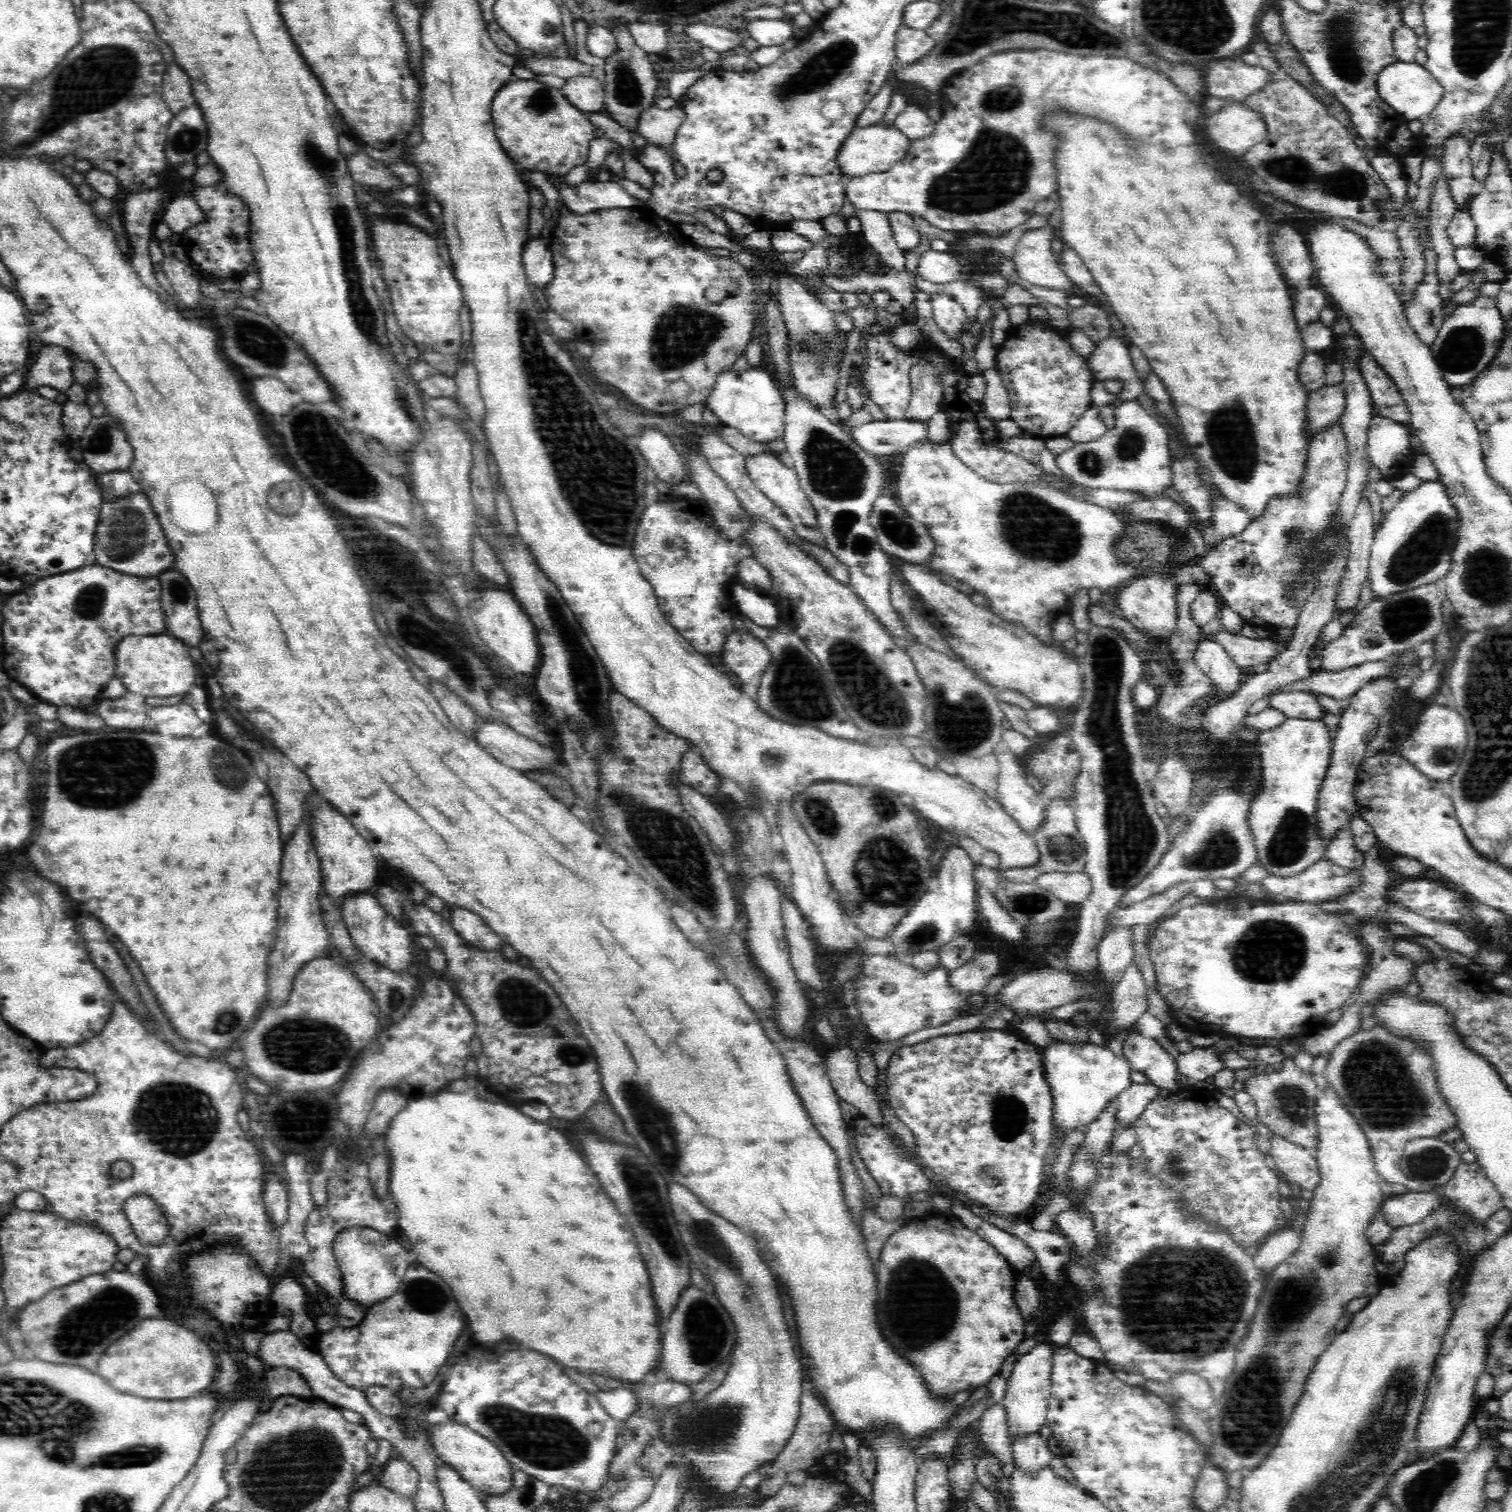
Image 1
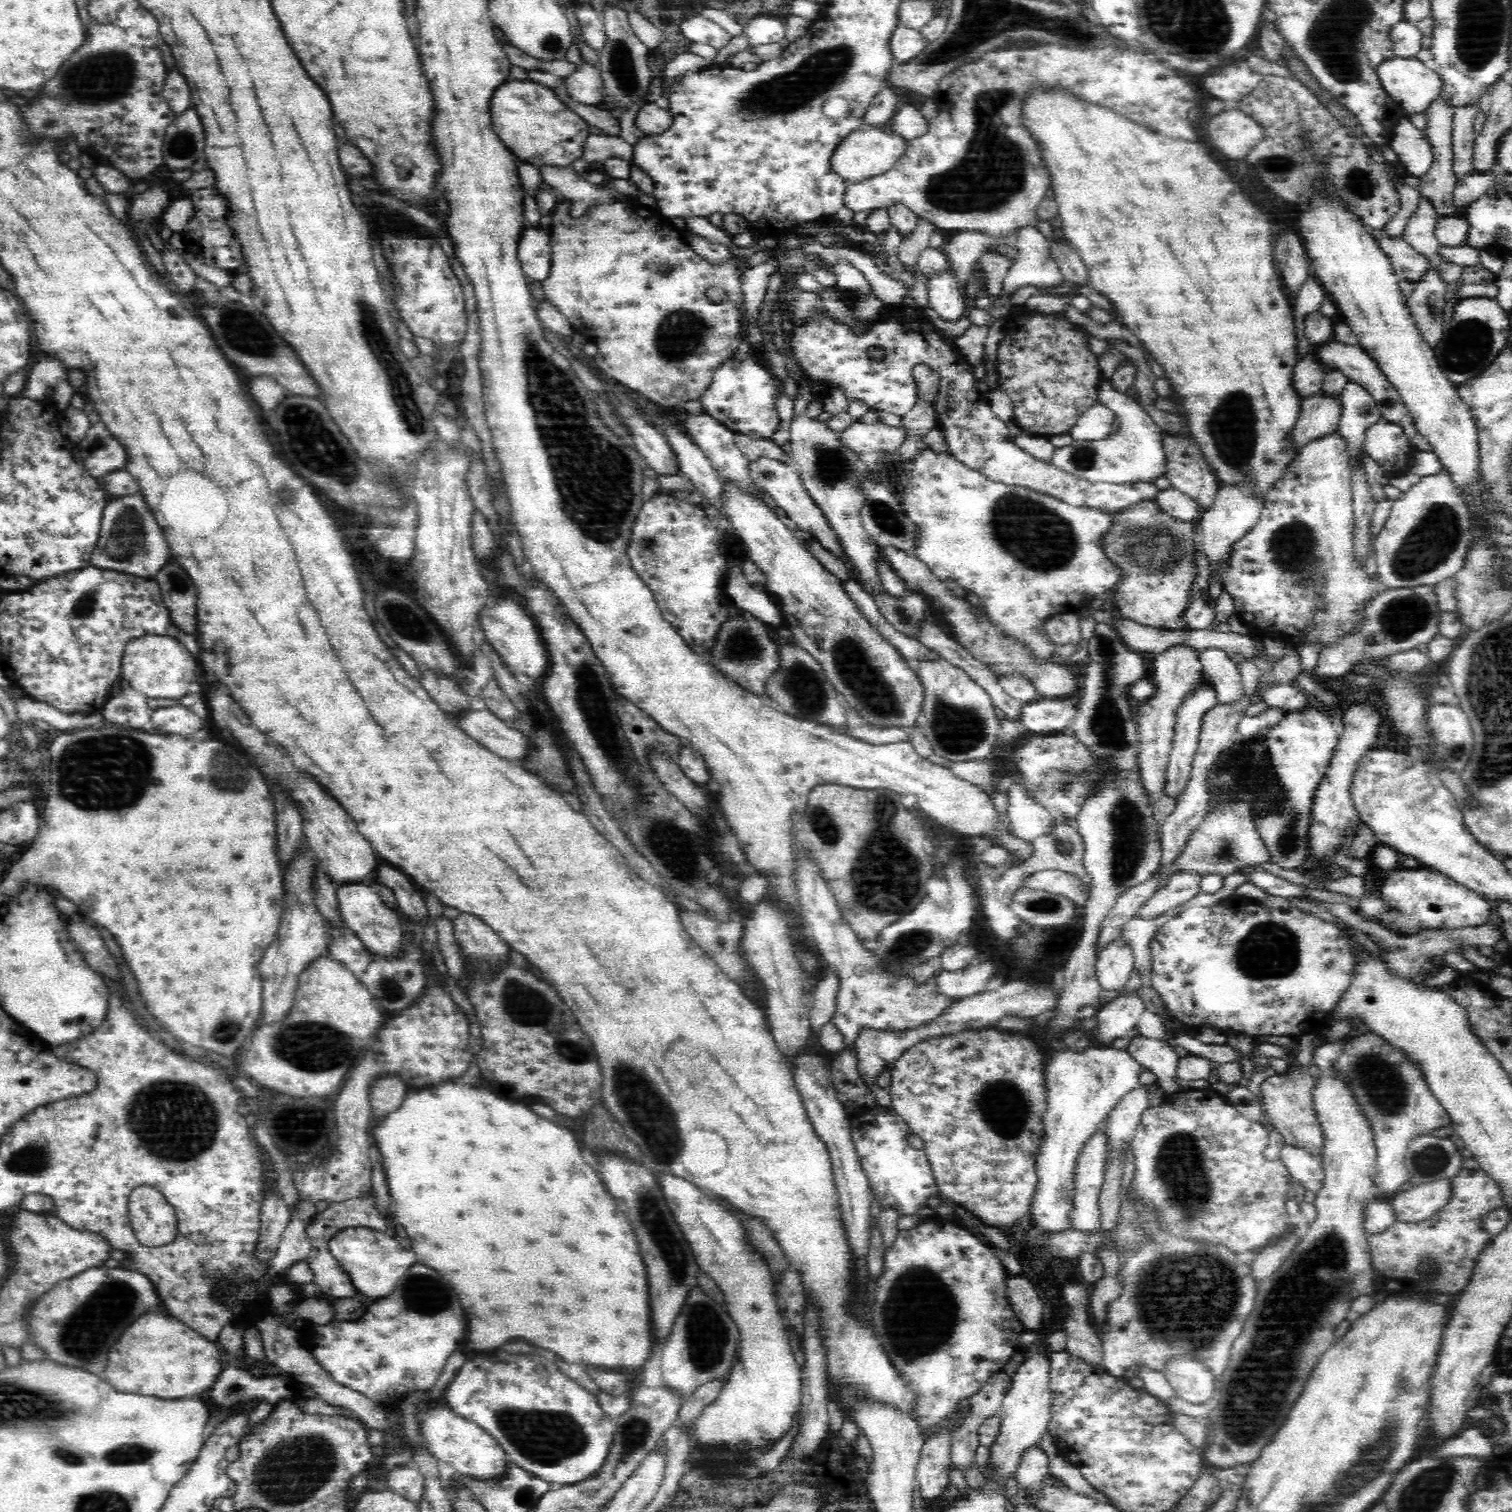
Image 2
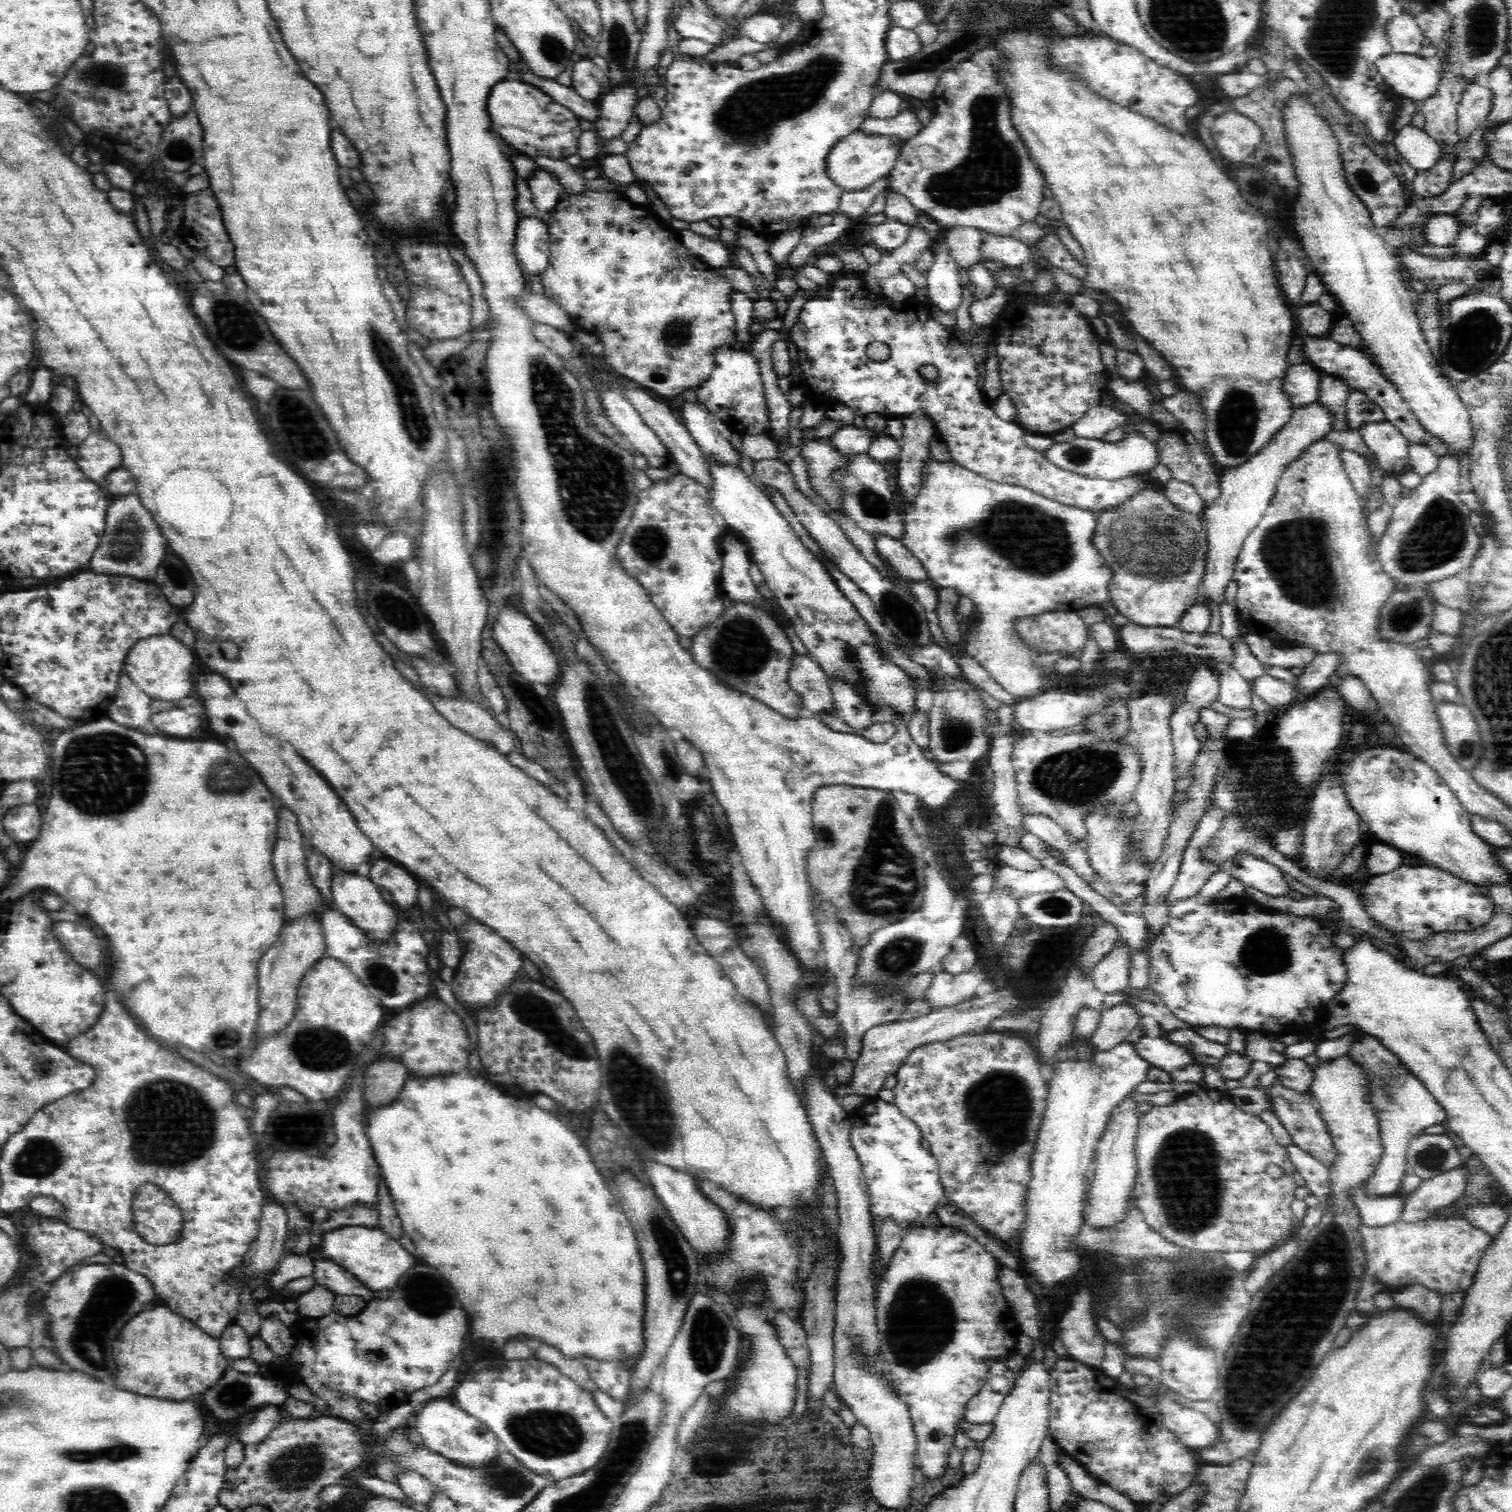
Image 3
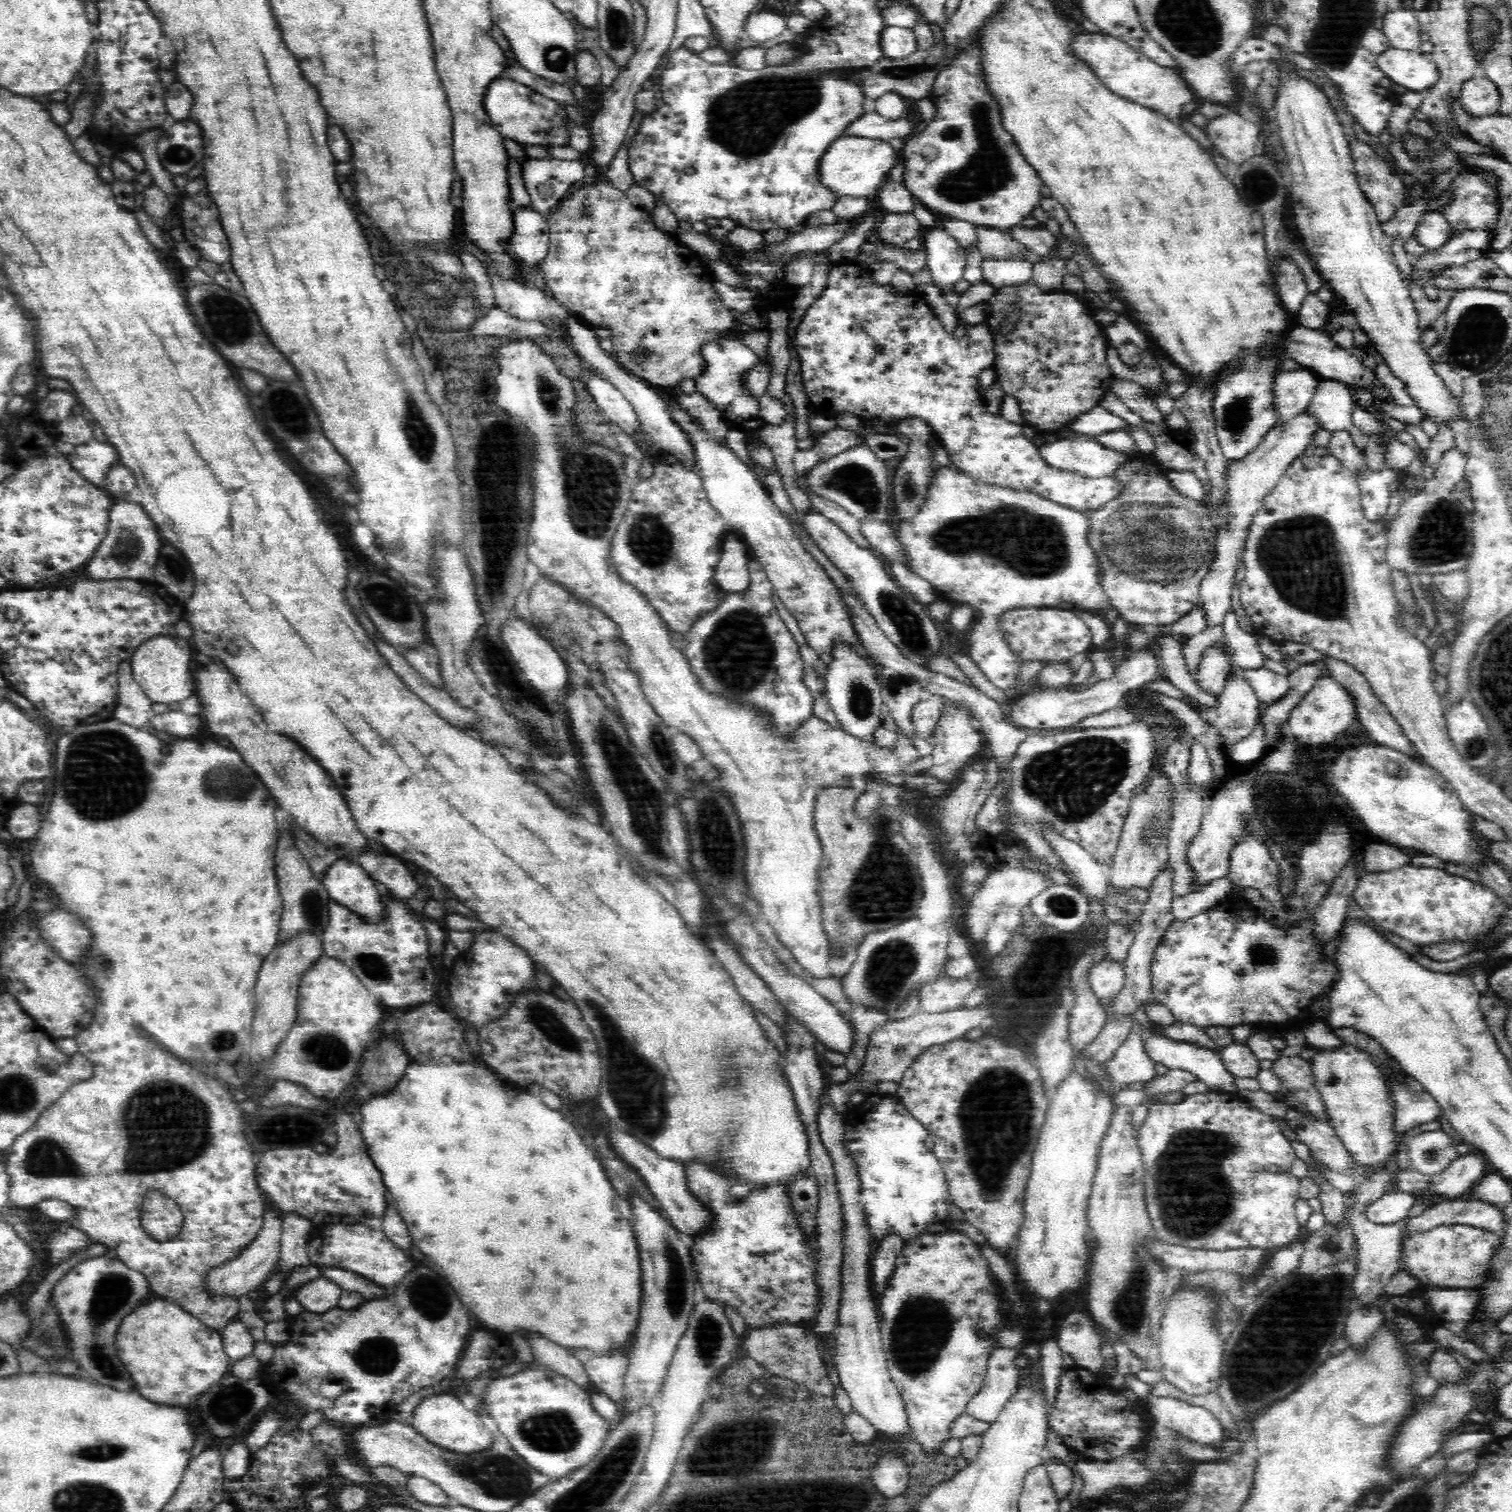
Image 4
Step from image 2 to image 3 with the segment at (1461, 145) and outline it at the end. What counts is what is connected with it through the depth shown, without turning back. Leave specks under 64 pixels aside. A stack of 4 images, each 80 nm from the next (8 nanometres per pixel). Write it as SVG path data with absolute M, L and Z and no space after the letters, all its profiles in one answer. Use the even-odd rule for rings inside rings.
M1479 83L1466 86L1457 107L1460 141L1466 140L1476 128L1484 125L1492 111L1492 102L1492 92L1488 88Z

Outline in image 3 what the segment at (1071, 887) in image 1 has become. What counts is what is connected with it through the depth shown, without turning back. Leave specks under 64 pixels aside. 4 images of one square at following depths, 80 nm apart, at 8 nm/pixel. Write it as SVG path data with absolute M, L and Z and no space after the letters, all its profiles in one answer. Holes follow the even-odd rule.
M1003 865L994 873L993 888L1009 890L1009 894L1018 902L1022 896L1068 889L1056 871L1044 866L1039 866L1034 872L1026 872Z

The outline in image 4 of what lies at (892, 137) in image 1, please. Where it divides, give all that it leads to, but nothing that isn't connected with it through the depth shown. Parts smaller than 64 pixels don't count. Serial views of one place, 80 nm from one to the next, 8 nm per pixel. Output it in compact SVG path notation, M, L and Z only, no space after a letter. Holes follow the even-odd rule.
M842 135L836 139L819 162L819 172L824 186L842 196L872 196L888 178L891 168L898 163L898 152L887 140L871 137Z

